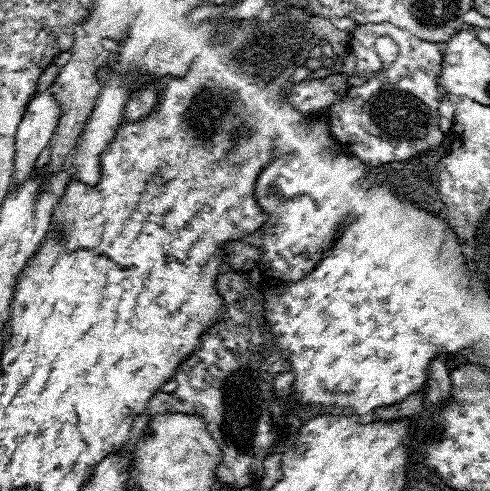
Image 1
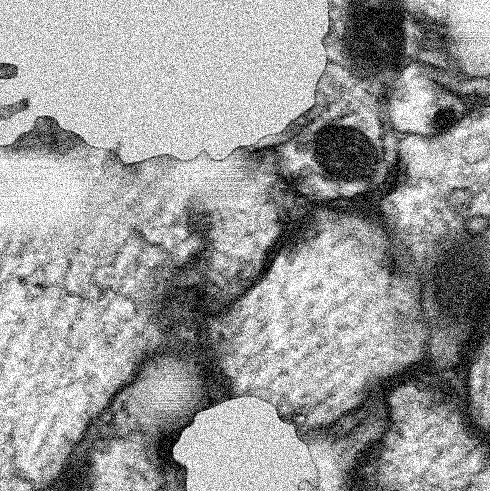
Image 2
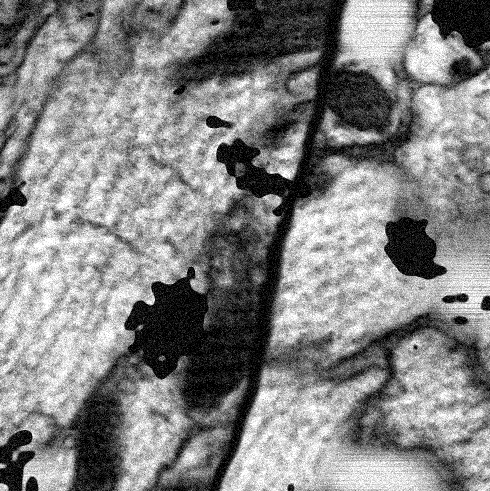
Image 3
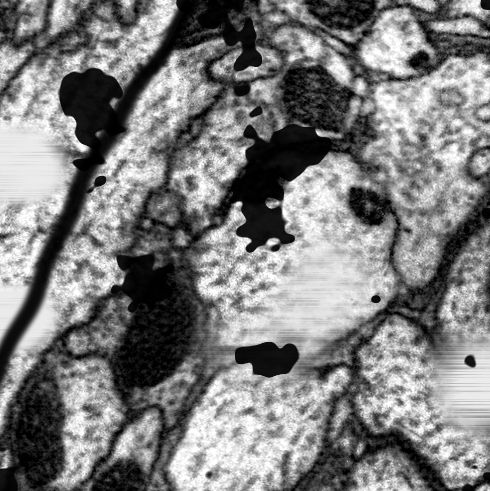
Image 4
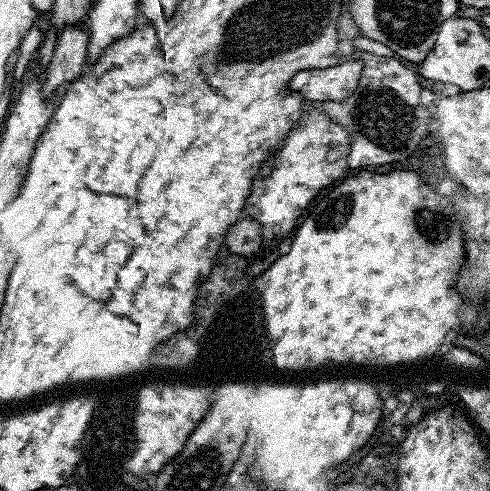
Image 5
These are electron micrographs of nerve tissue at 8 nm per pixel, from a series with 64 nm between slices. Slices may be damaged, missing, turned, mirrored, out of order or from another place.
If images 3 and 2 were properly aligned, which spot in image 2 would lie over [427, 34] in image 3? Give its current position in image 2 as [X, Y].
[412, 83]

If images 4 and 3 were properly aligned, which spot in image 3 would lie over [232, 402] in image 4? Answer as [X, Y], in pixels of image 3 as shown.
[267, 402]

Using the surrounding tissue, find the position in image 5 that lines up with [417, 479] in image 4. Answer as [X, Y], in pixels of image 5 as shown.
[470, 457]

